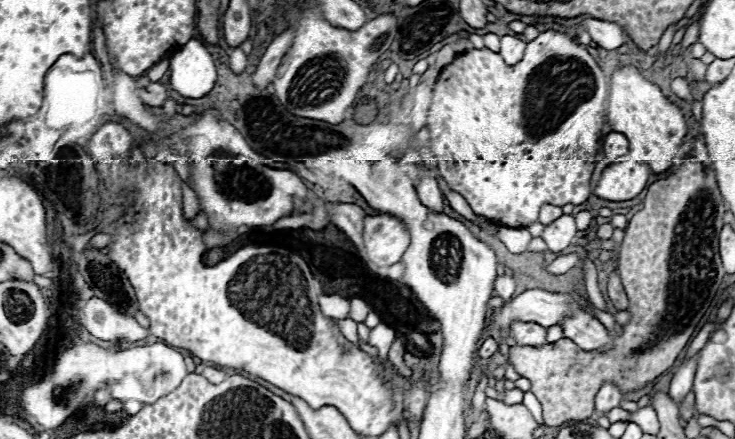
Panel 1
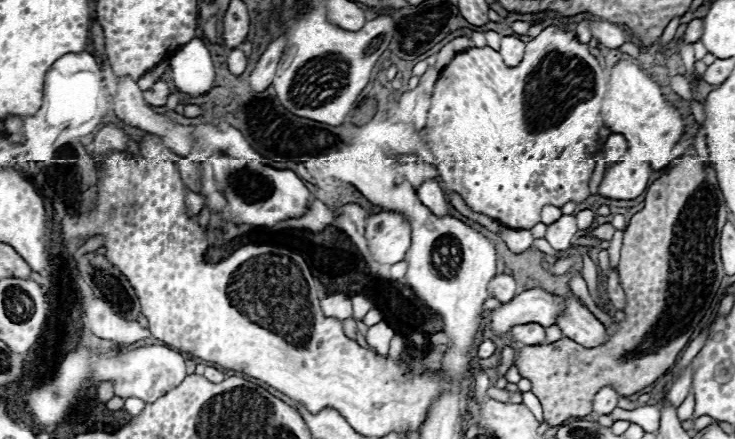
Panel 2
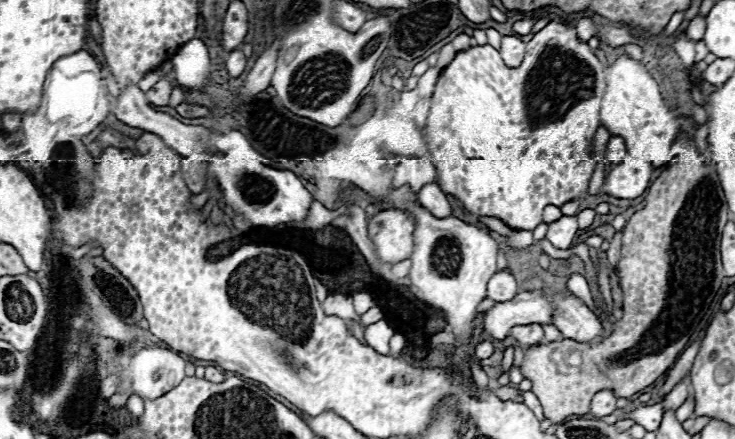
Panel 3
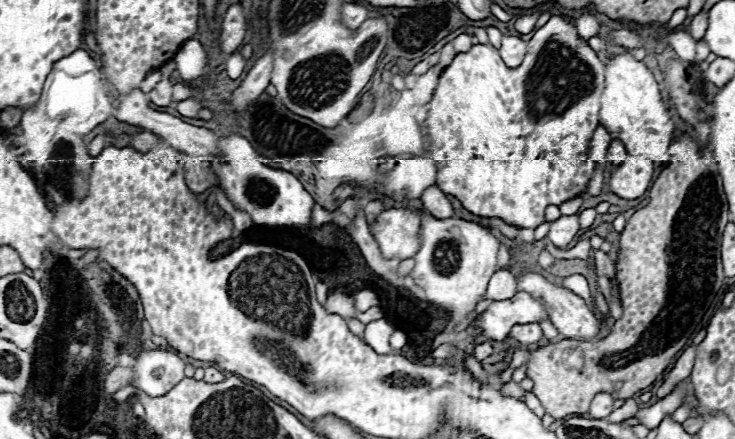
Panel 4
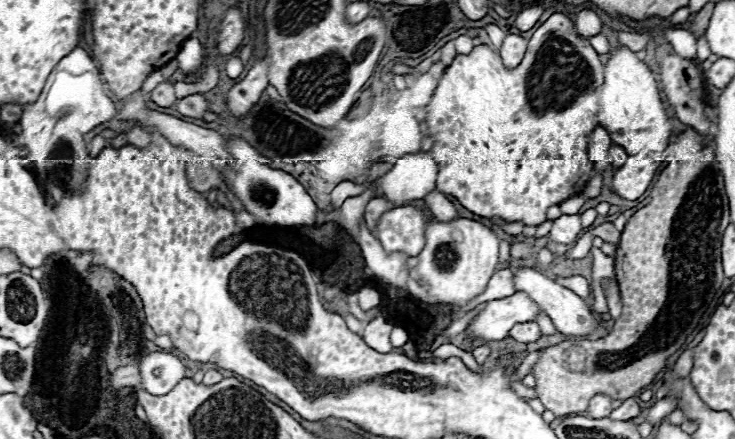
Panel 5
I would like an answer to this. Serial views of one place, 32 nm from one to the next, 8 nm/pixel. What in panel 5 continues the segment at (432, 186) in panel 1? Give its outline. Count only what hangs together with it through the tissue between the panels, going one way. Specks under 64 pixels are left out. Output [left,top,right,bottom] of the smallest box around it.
[424,190,456,222]

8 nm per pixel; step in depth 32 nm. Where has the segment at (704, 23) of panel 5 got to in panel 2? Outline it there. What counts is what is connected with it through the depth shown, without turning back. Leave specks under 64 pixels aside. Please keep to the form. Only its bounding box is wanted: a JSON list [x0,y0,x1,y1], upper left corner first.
[682,18,702,44]

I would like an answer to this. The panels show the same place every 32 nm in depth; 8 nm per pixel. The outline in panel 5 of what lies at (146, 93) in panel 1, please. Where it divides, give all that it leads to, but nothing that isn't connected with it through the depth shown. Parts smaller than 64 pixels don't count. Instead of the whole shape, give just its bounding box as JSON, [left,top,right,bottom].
[150,80,176,106]

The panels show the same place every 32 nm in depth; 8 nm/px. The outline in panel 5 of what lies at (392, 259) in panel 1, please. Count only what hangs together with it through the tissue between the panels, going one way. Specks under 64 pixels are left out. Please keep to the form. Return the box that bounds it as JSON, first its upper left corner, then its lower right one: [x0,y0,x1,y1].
[374,206,426,256]

